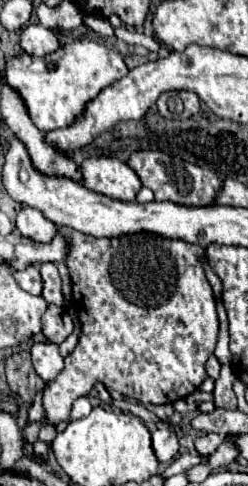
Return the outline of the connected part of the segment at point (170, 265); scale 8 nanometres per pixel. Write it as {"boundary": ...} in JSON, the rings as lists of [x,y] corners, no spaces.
{"boundary":[[[63,229],[67,239],[65,265],[73,283],[73,305],[81,321],[81,337],[57,381],[43,393],[43,423],[57,425],[69,419],[75,399],[87,395],[99,381],[107,389],[143,405],[163,405],[185,399],[205,381],[205,361],[217,343],[217,313],[213,289],[203,271],[205,249],[187,241],[167,239],[155,233],[133,233],[121,237],[97,239],[73,229]]]}

